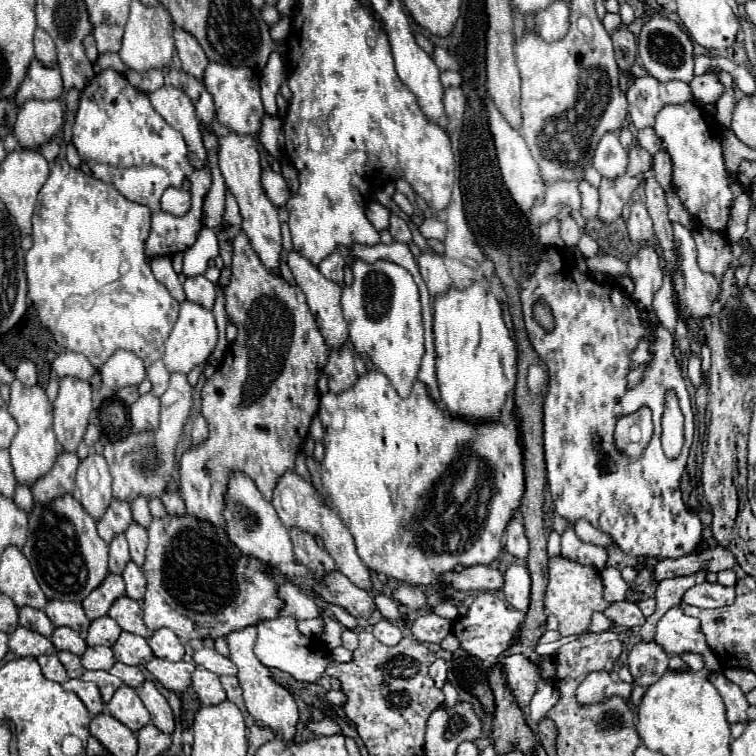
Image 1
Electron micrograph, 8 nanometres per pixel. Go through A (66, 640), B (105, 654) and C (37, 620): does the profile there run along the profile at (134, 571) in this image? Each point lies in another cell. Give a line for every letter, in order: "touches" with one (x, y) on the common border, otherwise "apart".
A: apart
B: apart
C: apart

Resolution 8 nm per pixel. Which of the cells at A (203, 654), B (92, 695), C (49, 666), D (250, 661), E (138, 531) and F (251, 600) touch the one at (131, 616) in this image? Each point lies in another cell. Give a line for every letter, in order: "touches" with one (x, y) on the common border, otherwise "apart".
A: apart
B: apart
C: apart
D: apart
E: apart
F: touches (143, 619)

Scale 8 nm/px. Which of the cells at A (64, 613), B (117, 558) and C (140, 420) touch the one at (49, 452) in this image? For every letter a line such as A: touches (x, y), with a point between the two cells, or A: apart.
A: apart
B: apart
C: apart

